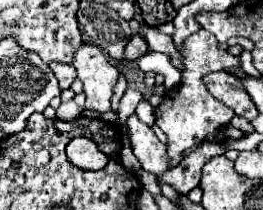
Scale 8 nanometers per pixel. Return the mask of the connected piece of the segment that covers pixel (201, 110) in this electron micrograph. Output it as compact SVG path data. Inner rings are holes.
M204 28L184 40L184 48L180 50L180 58L182 58L182 64L184 64L180 84L176 88L168 90L164 94L162 104L156 108L156 126L168 136L166 146L168 146L172 166L176 166L182 160L182 152L186 148L202 142L212 132L222 132L230 124L230 120L236 116L234 110L230 110L228 106L218 102L206 90L206 86L202 82L204 74L226 70L226 68L242 68L240 58L232 56L228 50L220 48L216 36L212 36Z

